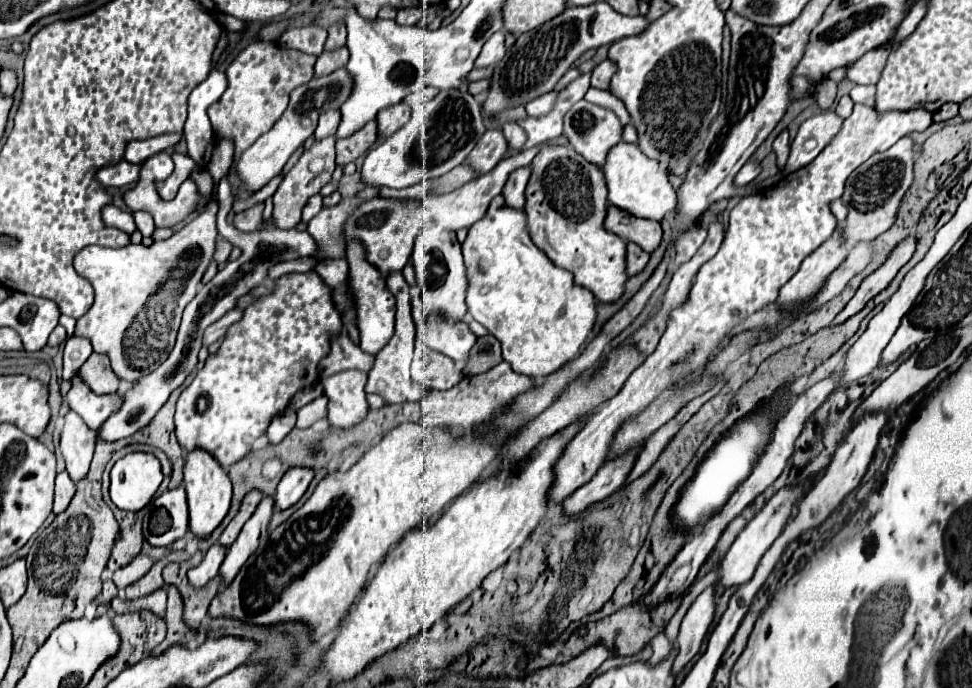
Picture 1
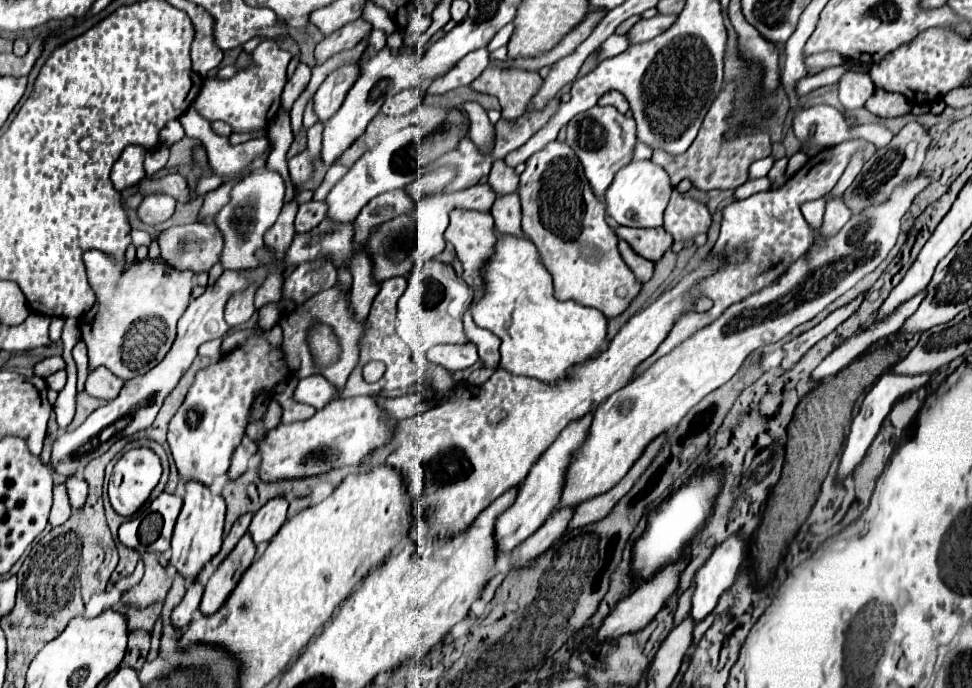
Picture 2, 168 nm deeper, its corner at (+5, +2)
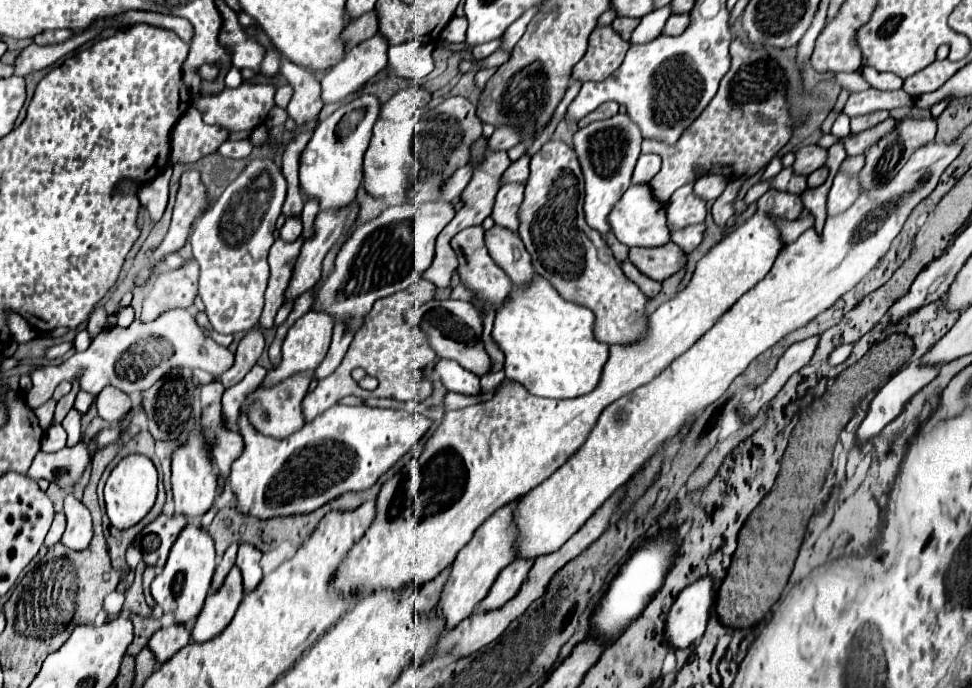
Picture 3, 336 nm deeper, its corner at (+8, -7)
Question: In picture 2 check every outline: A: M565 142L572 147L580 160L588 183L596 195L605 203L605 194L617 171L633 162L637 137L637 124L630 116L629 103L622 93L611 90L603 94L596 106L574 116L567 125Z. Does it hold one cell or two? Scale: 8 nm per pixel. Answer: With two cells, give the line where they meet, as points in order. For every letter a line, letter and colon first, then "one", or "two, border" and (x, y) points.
A: two, border (597, 105), (613, 105), (622, 113), (629, 114)

